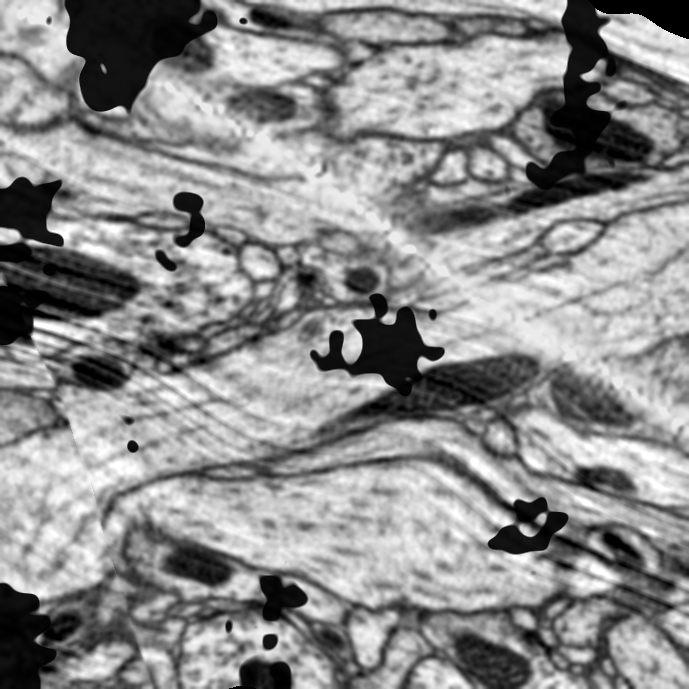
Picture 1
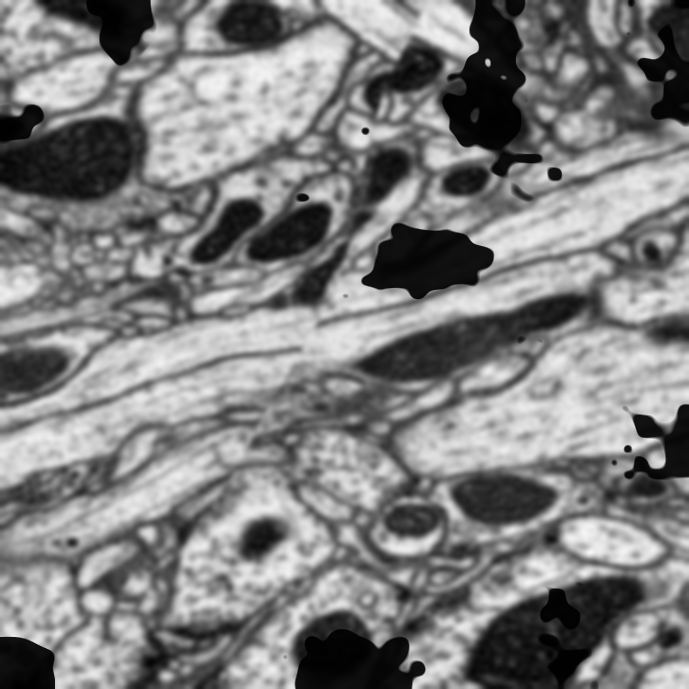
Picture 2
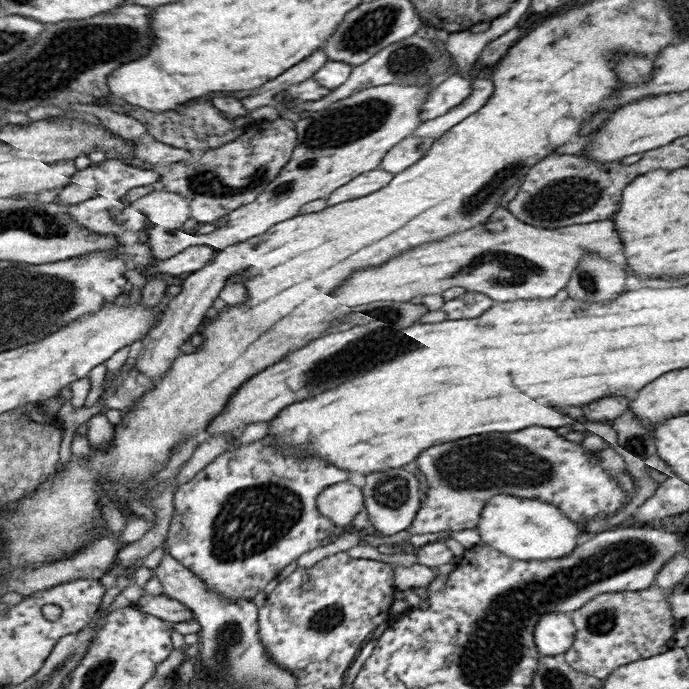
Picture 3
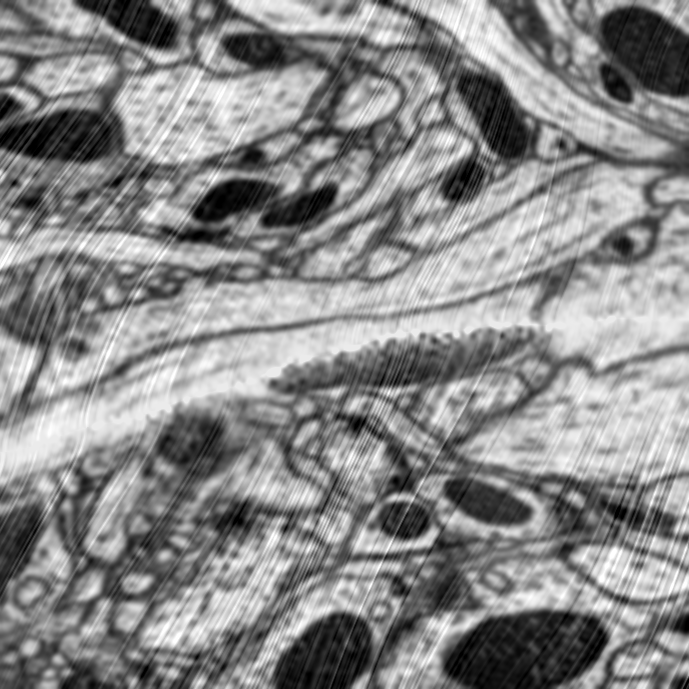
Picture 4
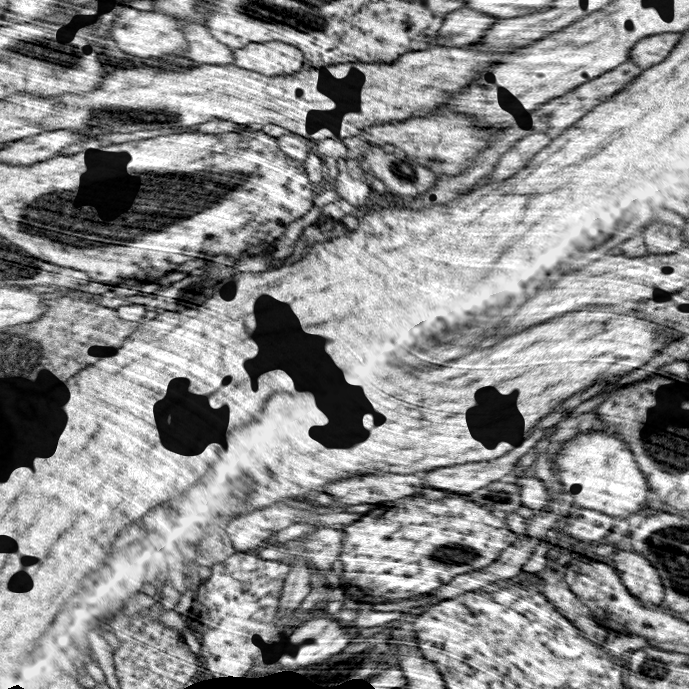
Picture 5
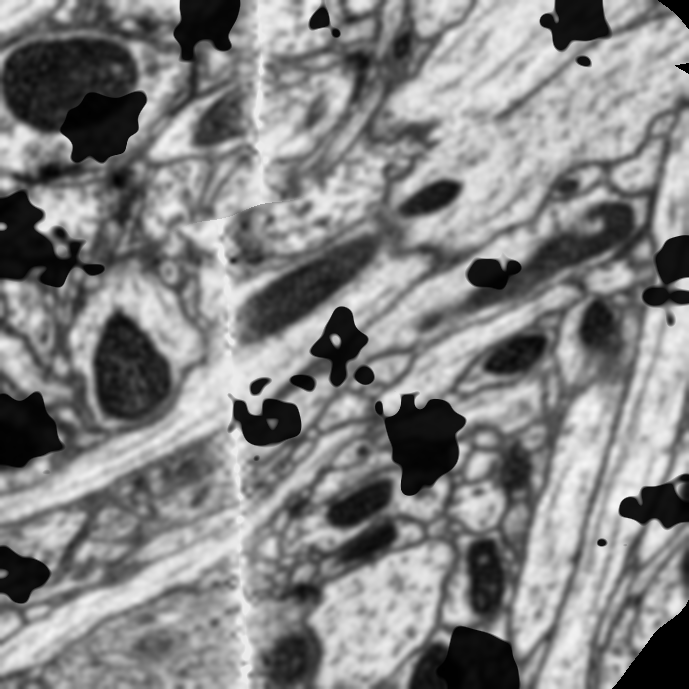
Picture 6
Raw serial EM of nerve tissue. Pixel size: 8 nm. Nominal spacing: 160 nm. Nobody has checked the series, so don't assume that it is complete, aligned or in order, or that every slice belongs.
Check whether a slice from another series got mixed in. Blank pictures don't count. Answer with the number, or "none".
none

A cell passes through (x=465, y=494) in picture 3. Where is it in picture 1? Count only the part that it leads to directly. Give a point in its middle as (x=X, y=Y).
(x=520, y=687)

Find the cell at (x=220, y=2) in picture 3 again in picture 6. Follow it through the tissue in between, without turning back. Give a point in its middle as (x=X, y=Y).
(x=368, y=621)

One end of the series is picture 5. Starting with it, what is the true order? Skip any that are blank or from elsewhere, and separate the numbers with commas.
5, 1, 3, 2, 4, 6

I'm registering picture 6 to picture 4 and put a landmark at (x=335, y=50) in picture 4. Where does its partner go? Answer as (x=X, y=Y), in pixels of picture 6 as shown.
(x=513, y=552)

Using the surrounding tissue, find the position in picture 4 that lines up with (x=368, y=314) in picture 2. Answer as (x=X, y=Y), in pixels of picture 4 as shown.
(x=360, y=323)

